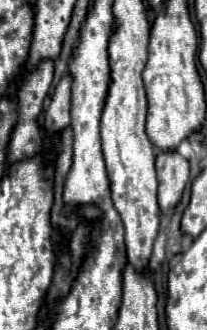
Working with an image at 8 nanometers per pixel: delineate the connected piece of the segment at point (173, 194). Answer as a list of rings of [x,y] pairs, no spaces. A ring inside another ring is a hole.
[[[162,152],[156,156],[158,174],[158,204],[162,214],[176,208],[188,182],[188,160],[178,152]]]

